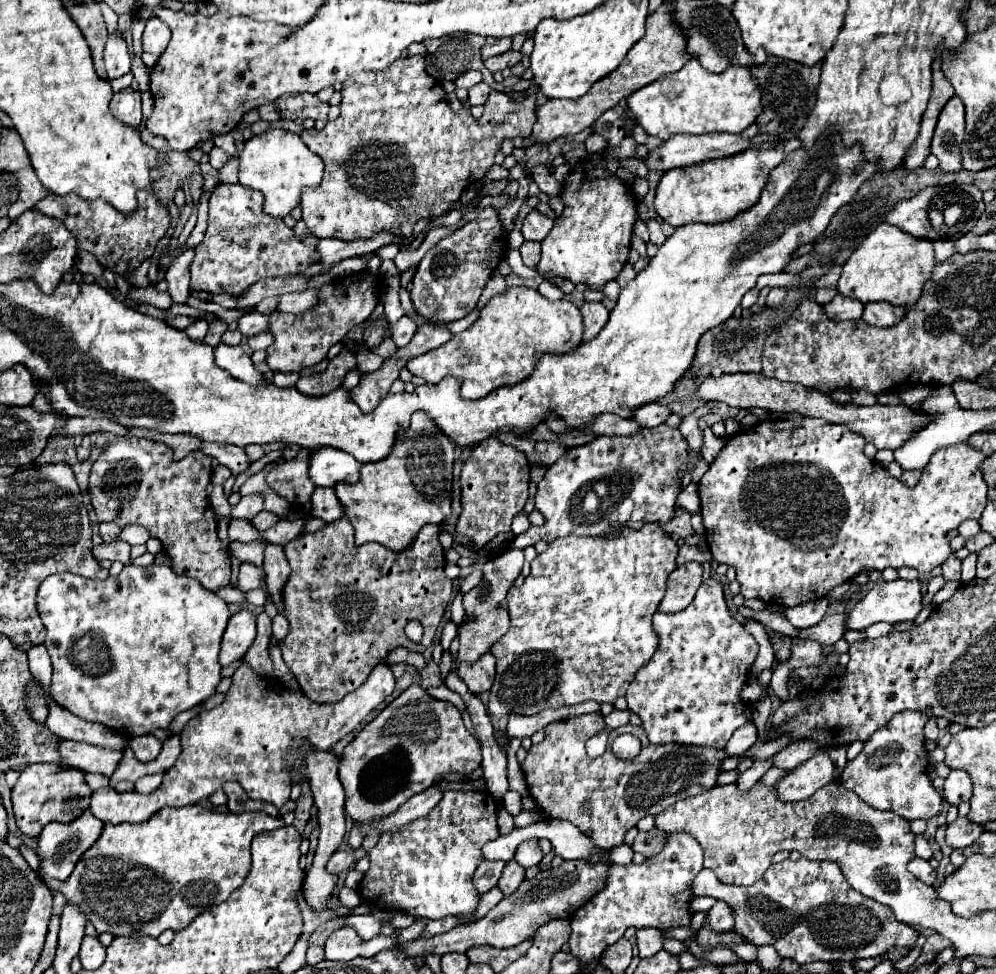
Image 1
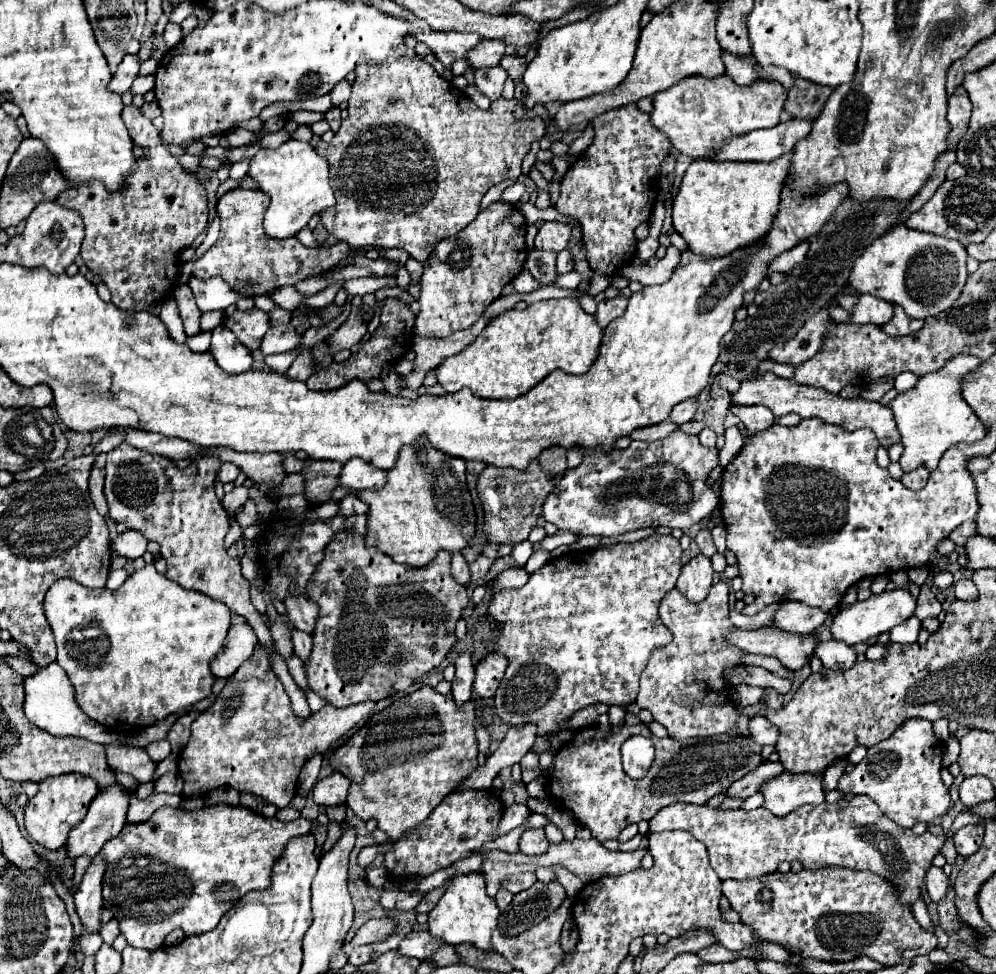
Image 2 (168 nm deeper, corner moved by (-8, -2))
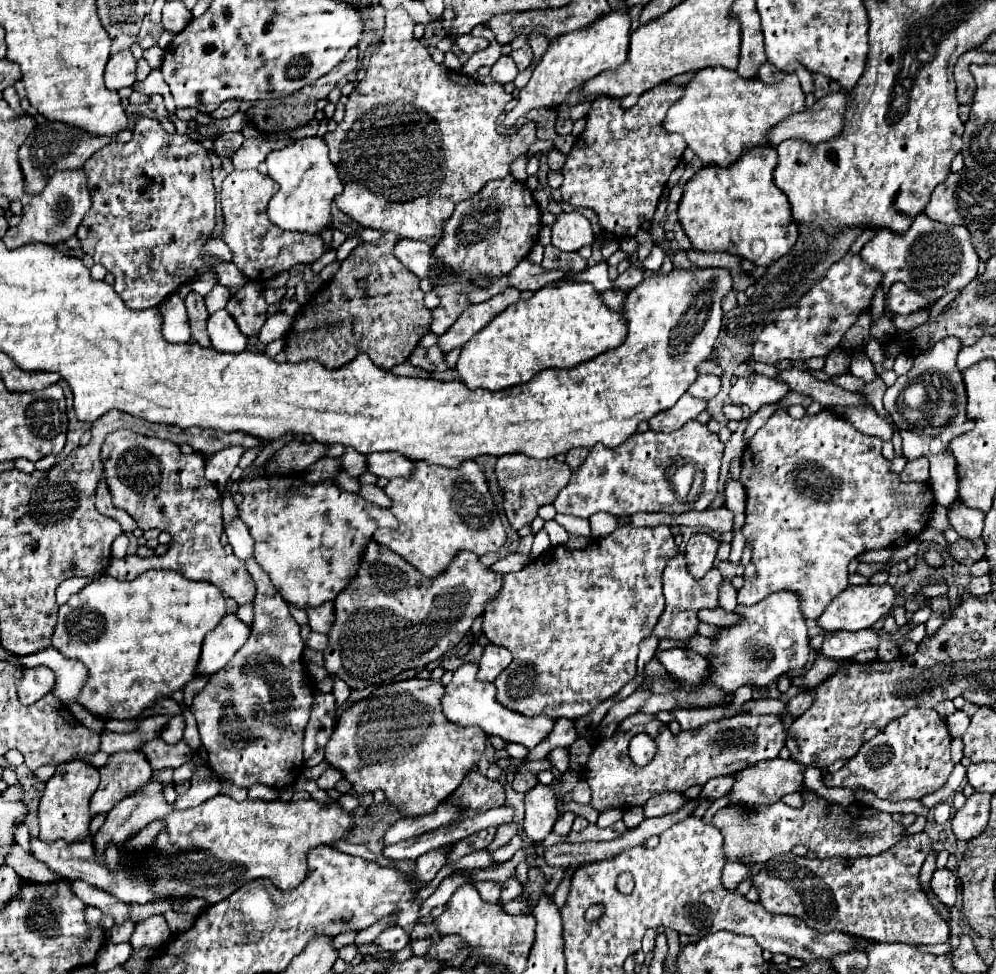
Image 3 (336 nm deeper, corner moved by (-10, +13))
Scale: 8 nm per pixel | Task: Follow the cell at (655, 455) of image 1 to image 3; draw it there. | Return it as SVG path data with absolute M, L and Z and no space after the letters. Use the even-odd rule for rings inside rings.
M690 421L688 425L684 425L678 431L672 433L656 433L656 431L646 431L646 433L634 433L626 443L622 443L620 447L606 447L606 445L594 445L588 459L584 461L584 465L572 473L570 483L566 485L566 489L560 491L560 495L554 501L554 507L558 513L568 513L568 515L576 515L576 517L590 517L598 511L606 511L614 517L622 517L622 515L634 515L638 511L648 511L648 513L684 513L684 511L704 511L716 497L718 493L718 469L720 469L720 461L724 455L725 445L718 439L718 435L710 433L706 425L698 423L698 421ZM684 463L692 463L700 469L702 473L702 489L696 493L696 497L678 497L678 493L674 491L674 485L670 481L670 469L674 469L674 465L684 465Z

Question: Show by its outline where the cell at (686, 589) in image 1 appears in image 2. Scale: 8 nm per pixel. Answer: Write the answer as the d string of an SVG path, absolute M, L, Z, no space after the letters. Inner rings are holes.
M698 554L682 568L682 574L676 582L676 590L690 602L702 602L712 586L712 574L714 570L710 566L710 558Z

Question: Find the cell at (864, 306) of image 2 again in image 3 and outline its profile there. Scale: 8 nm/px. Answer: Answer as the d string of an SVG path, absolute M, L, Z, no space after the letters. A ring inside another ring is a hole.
M894 283L890 287L888 299L886 299L886 309L900 313L900 315L908 315L908 313L914 313L918 309L932 309L934 303L936 303L936 299L922 297L920 293L906 287L904 283Z

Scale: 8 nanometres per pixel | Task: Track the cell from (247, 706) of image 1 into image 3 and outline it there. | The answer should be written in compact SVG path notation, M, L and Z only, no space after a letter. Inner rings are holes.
M254 557L246 559L244 565L256 583L250 637L224 669L210 675L190 709L208 751L210 769L220 781L230 781L244 789L262 783L280 791L292 787L300 775L300 763L304 767L302 739L316 687L300 663L306 645L288 603Z

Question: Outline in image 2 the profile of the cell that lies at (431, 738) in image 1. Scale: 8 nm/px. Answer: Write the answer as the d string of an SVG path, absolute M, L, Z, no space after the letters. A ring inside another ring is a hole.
M422 686L374 714L332 754L332 766L352 782L346 802L354 814L364 822L376 820L390 840L424 822L436 804L478 766L474 716L474 702L458 706L432 686Z

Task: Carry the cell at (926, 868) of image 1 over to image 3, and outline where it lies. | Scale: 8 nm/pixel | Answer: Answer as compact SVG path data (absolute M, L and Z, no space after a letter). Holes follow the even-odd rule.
M938 869L934 871L932 875L932 891L934 895L940 899L940 903L948 905L948 907L954 907L956 903L956 897L958 897L958 891L956 891L956 873L954 871L948 871L948 869Z

